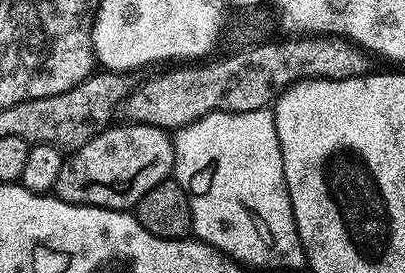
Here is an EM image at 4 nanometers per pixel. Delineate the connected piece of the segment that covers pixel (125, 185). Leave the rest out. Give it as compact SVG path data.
M123 122L123 127L111 125L92 141L63 158L60 177L56 177L53 194L66 203L82 203L86 207L107 207L113 211L130 211L136 208L145 194L171 178L174 170L174 140L161 127L147 123Z

